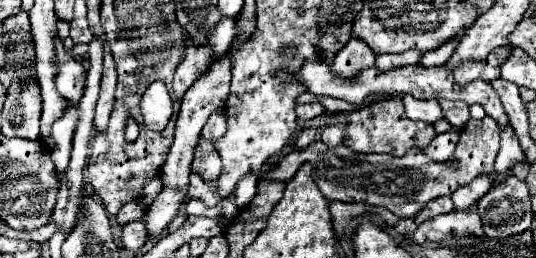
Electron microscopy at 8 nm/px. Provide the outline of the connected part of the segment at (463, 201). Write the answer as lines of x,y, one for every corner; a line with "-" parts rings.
478,177
478,181
472,181
470,185
456,189
456,193
452,195
454,209
456,211
470,209
482,197
482,193
486,193
490,187
492,187
492,181
486,181
486,177

